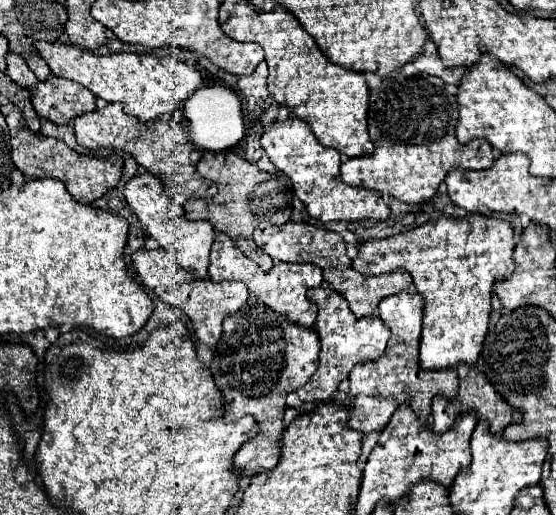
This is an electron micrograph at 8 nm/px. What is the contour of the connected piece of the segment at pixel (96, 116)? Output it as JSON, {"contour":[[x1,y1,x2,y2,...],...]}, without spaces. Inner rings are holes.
{"contour":[[108,103,104,109,94,109,90,113,84,113,80,117,74,117,74,129,76,129,76,139,80,145,96,151,96,149,114,149,114,151,124,151,130,153,138,165,146,167,152,175,156,175,168,193,170,199,176,199,184,203,188,197,212,197,216,195,216,185,204,177,198,175,196,167,190,163,188,155,194,149,190,143,190,135,186,131,186,125,178,121,162,121,162,119,152,119,152,121,138,121,122,111,120,103]]}

